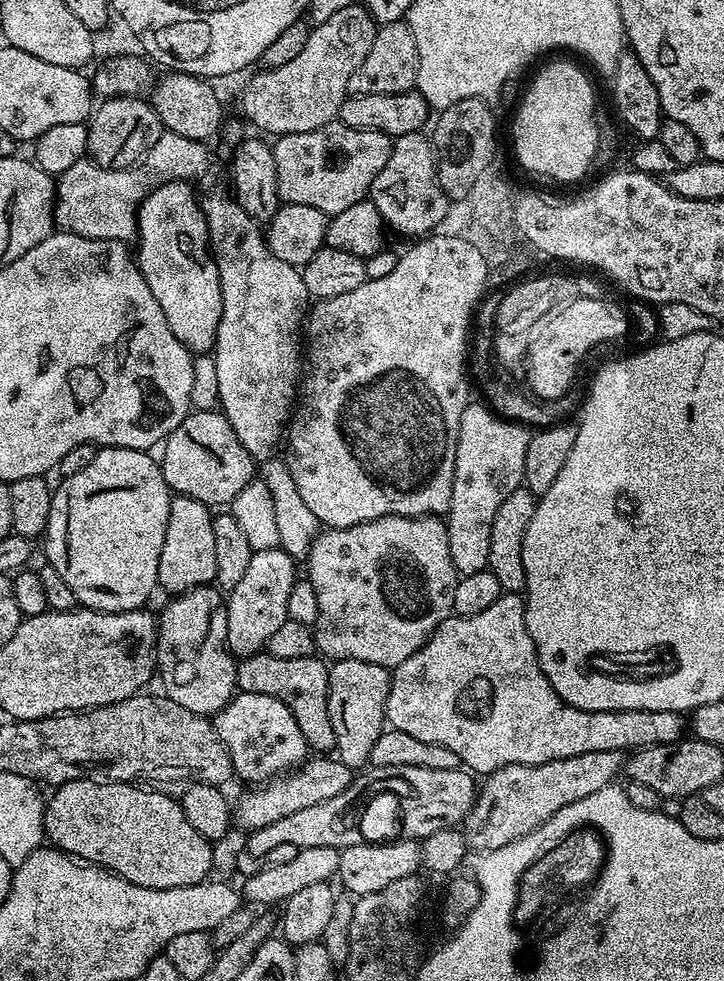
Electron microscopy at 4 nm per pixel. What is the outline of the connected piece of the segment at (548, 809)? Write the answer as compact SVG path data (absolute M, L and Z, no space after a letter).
M590 750L590 754L571 756L570 758L558 758L554 762L545 764L511 764L502 766L497 772L487 773L483 777L476 793L476 800L472 803L472 809L463 822L462 831L465 841L472 850L498 850L498 846L506 846L506 842L514 842L542 826L546 818L558 814L562 806L570 806L570 802L579 802L581 798L587 798L598 790L613 783L621 775L624 767L625 753L618 750Z

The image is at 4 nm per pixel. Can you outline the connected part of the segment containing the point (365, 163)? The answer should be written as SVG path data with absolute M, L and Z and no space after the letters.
M339 122L310 130L306 134L275 137L274 166L278 170L278 194L286 204L314 206L330 218L342 214L354 202L371 193L374 178L390 162L393 137L374 130L358 130Z

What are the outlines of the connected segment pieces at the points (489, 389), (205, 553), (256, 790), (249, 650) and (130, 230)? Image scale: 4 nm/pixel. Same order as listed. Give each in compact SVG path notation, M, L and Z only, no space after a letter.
M492 294L485 295L484 299L480 301L474 313L475 332L470 340L471 375L474 377L475 383L476 380L480 383L480 388L484 391L485 396L483 396L483 399L497 416L500 416L504 420L510 420L513 424L531 426L536 430L550 428L561 419L560 412L556 409L559 407L553 406L548 402L541 402L535 398L520 400L520 392L514 386L516 384L513 383L513 381L509 379L503 371L498 370L497 365L494 363L494 346L492 348L492 336L494 338L493 329L496 327L496 311L499 308L500 299L501 297L496 294L495 296L492 296Z
M173 495L170 518L166 522L166 538L158 558L157 585L168 594L188 592L191 588L211 585L216 578L214 562L214 512L209 505L192 497Z
M309 758L301 767L273 776L263 786L253 787L248 790L252 792L246 793L240 801L235 801L235 823L239 827L241 824L244 830L270 826L270 822L278 822L278 818L286 818L286 814L294 814L294 810L303 810L305 806L318 806L318 802L326 802L326 798L334 798L334 794L342 794L342 790L350 786L353 778L353 769L347 768L341 760Z
M281 547L253 552L245 576L238 581L238 586L234 586L234 590L227 593L226 596L228 605L226 610L226 642L233 656L243 658L252 656L256 652L265 651L268 647L270 634L275 634L282 626L282 622L289 620L286 602L290 602L290 594L298 579L296 566L298 566L297 561L290 554L284 552Z
M165 130L144 159L127 170L100 168L87 158L74 162L74 166L56 180L55 227L82 238L119 240L131 245L138 236L136 213L140 210L140 203L163 184L175 180L196 182L208 168L208 148L203 140L182 138L182 134Z

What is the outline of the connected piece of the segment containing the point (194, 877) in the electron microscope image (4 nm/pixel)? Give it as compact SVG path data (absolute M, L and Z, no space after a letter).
M95 778L71 780L59 785L44 806L44 834L51 847L59 848L89 864L107 868L115 876L134 882L138 886L166 890L202 884L209 879L212 868L213 845L186 818L179 799L171 800L160 792L151 792L151 787L135 783L101 782Z

